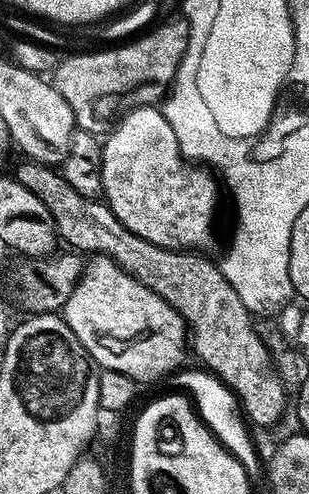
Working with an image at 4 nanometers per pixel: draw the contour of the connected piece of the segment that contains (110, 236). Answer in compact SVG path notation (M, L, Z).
M38 163L23 164L27 165L20 167L19 173L17 173L18 181L26 189L33 191L33 195L37 195L37 199L41 199L41 203L45 203L45 207L49 207L49 215L55 223L58 236L62 240L64 237L71 244L68 246L72 250L91 249L87 251L98 251L100 254L115 258L124 269L128 272L134 272L155 293L165 298L174 309L186 311L185 317L189 322L190 334L193 336L194 356L196 353L208 366L203 365L223 381L236 397L243 393L243 396L238 399L240 406L247 402L247 397L251 397L251 393L263 393L263 381L267 381L267 377L263 377L263 369L267 369L267 373L271 373L276 362L263 365L263 361L267 361L267 356L271 353L263 353L263 349L259 349L260 341L255 341L255 337L251 337L251 330L253 329L247 329L247 312L243 310L241 299L237 299L237 291L233 291L233 287L223 277L222 268L216 267L216 264L214 267L211 262L203 258L203 255L195 251L157 247L145 239L133 235L124 225L118 223L103 225L103 220L108 220L109 210L102 200L82 197L77 191L73 191L73 187L69 187L69 183L58 168Z

